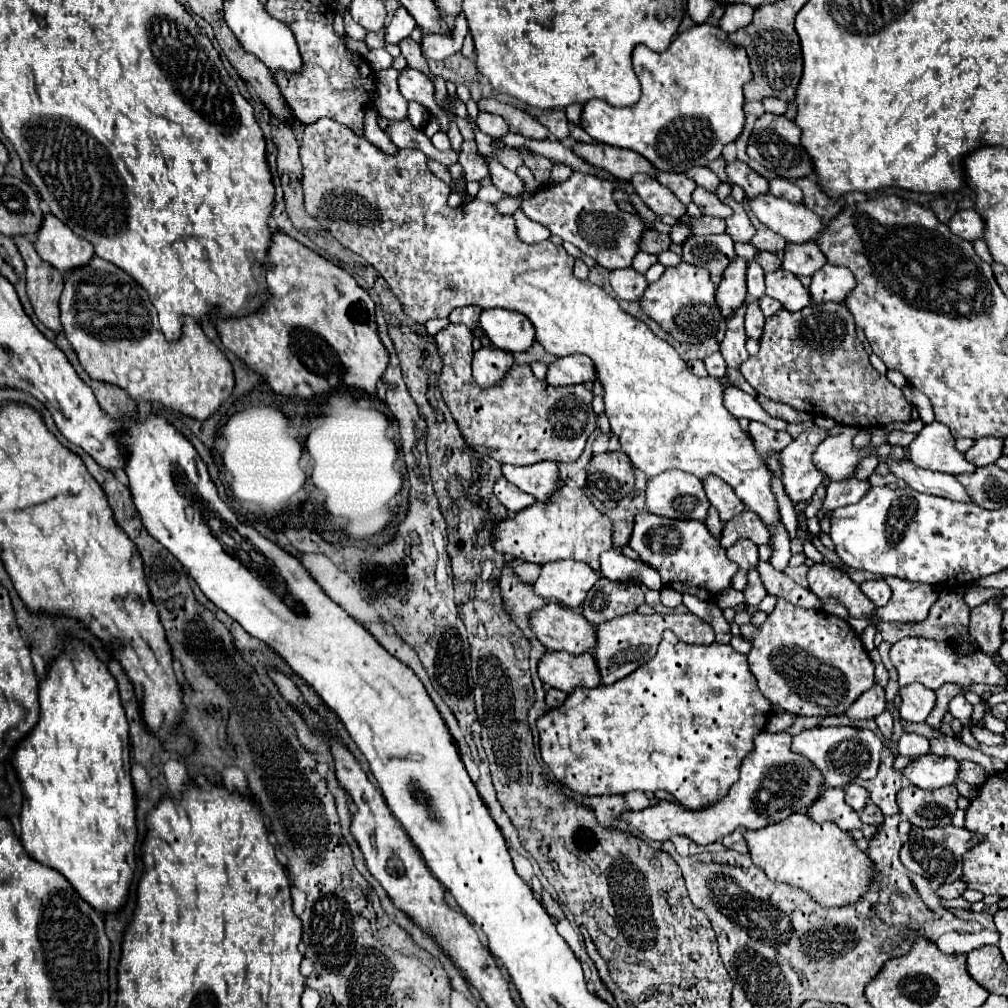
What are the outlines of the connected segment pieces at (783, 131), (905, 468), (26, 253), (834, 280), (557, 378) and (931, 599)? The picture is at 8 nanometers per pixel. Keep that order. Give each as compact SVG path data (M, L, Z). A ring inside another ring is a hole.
M763 113L755 121L753 133L751 133L749 143L747 143L747 155L779 177L785 177L785 179L807 177L813 171L813 167L811 167L811 161L807 157L807 151L799 143L799 137L801 137L801 129L793 121L785 119L783 115Z
M907 459L893 461L889 471L897 479L903 479L911 489L917 489L921 493L939 495L939 497L947 497L953 501L971 501L967 491L963 489L963 485L953 475L921 469L917 465L913 465L913 461L907 461Z
M27 237L13 239L27 265L27 295L31 299L37 319L51 331L63 333L59 321L59 297L65 283L65 275L41 261L33 243Z
M827 263L813 275L809 293L815 303L843 303L855 285L857 281L847 267Z
M567 355L559 357L555 363L549 365L547 381L551 385L577 385L595 381L597 373L593 369L593 361L585 355Z
M883 576L893 595L885 607L875 611L881 621L923 621L929 615L931 605L937 601L937 589L931 585L901 581L897 577Z

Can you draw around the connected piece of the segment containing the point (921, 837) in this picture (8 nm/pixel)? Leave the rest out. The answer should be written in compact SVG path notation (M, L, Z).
M945 825L945 827L931 827L931 829L921 829L921 827L913 827L909 833L907 843L903 843L901 849L901 861L903 865L925 877L925 879L933 879L937 883L953 883L961 877L963 873L963 855L975 847L979 841L983 841L981 833L973 833L965 827L955 827L955 825Z

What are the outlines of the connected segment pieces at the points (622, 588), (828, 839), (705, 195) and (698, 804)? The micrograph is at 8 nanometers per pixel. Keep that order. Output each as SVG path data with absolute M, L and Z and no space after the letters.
M601 577L601 581L593 585L593 589L583 601L583 615L591 623L601 625L619 615L629 615L637 611L637 607L643 603L643 587L627 581L611 581L607 577Z
M793 813L785 821L757 831L745 831L751 859L767 873L771 881L809 893L813 901L825 907L841 907L859 901L873 883L875 865L857 849L849 831L837 829L831 821L815 823L807 813Z
M697 187L697 189L693 191L693 203L699 205L699 209L701 209L703 215L723 217L723 219L725 219L725 217L729 217L729 215L733 213L733 209L727 207L725 203L721 203L715 193L709 193L709 191L703 189L703 187Z
M665 631L659 651L649 663L641 665L629 677L625 677L609 687L601 685L595 689L575 689L561 707L551 709L543 717L537 719L537 729L539 729L539 745L541 745L543 761L549 765L553 775L573 791L579 791L583 795L617 795L617 793L629 793L629 791L663 789L663 791L669 791L687 809L701 809L705 805L721 801L727 795L729 787L739 777L739 765L741 765L743 757L753 749L753 739L757 733L763 731L769 717L771 717L771 703L763 697L763 693L759 693L757 681L755 681L753 673L749 671L747 655L737 653L731 645L721 645L717 641L713 641L711 645L689 645L689 643L679 641L671 631Z

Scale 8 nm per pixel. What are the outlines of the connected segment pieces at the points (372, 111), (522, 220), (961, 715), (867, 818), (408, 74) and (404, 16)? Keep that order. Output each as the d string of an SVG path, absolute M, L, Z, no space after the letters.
M367 105L365 109L365 127L363 127L363 137L369 139L373 145L383 149L385 153L397 153L397 147L391 143L389 135L377 125L377 109L373 105Z
M517 209L513 213L513 219L515 219L515 227L517 227L517 237L523 243L541 243L551 237L549 229L545 229L545 225L531 221L529 217L525 217L525 213L521 209Z
M955 695L949 703L949 713L959 719L963 725L971 719L971 713L973 713L973 705L963 697L963 695Z
M869 799L867 801L867 805L865 805L865 809L859 813L861 815L861 821L863 823L883 823L883 813L881 813L881 809Z
M405 67L401 69L401 79L399 79L399 91L407 101L415 101L421 103L423 107L435 114L439 115L439 125L441 131L447 133L449 130L449 119L447 114L436 104L433 99L433 83L429 81L427 75L423 75L417 69Z
M399 9L393 17L393 21L389 23L389 27L385 29L385 43L397 45L401 39L407 39L411 35L411 31L415 29L415 19L407 13L407 9Z

